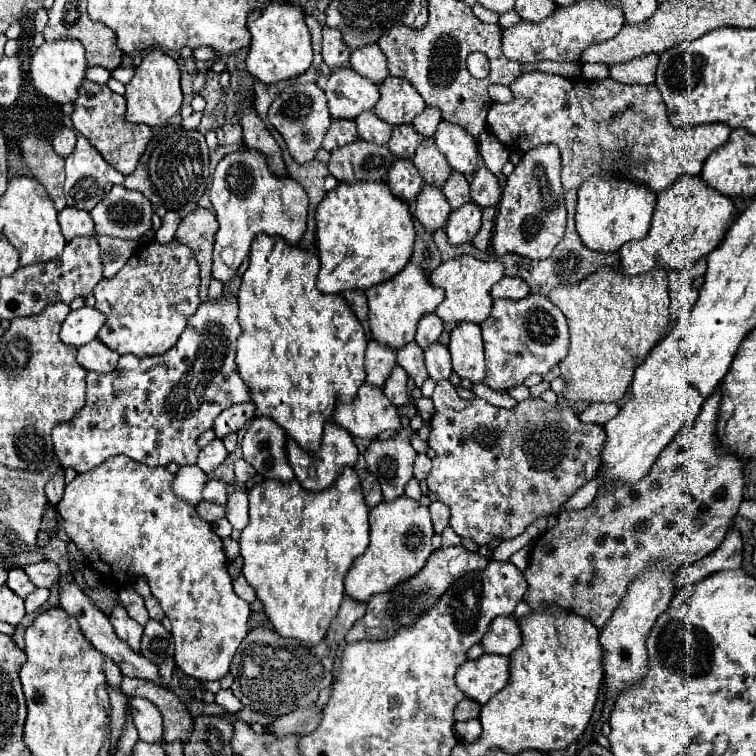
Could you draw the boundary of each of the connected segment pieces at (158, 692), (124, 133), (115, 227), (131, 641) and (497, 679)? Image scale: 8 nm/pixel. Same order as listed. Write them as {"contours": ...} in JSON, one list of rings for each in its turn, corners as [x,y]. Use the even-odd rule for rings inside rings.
{"contours":[[[[125,677],[123,681],[123,693],[131,695],[131,697],[145,697],[151,703],[157,705],[157,709],[163,715],[163,725],[165,729],[169,729],[169,733],[165,733],[165,741],[173,743],[173,741],[181,741],[187,743],[193,731],[193,717],[189,713],[189,709],[185,707],[185,703],[169,689],[155,685],[153,681],[143,681],[137,679],[135,689],[127,687],[127,681],[131,681],[129,677]]],[[[85,81],[81,85],[81,97],[73,103],[73,125],[81,131],[93,147],[103,155],[103,159],[113,165],[119,173],[129,175],[135,171],[139,157],[143,155],[147,143],[151,141],[151,127],[125,121],[125,97],[113,93],[107,85],[97,85]]],[[[115,185],[105,197],[91,209],[95,221],[95,233],[139,239],[147,229],[151,229],[153,207],[141,193]]],[[[117,605],[117,607],[113,609],[113,613],[111,613],[109,619],[111,619],[111,625],[113,625],[117,637],[119,637],[121,641],[125,641],[135,653],[139,653],[139,643],[141,643],[143,627],[139,627],[139,625],[127,615],[127,611],[125,611],[121,605]]],[[[485,653],[479,659],[469,659],[457,669],[455,679],[465,695],[485,705],[509,681],[509,657]]]]}

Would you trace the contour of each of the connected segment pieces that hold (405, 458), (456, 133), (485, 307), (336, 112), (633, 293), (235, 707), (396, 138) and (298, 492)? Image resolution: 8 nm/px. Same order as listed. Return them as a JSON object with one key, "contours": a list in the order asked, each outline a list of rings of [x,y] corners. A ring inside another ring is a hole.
{"contours":[[[[403,427],[397,437],[367,447],[365,463],[381,485],[383,501],[399,499],[413,477],[413,461],[417,453],[409,443],[411,431],[411,427]]],[[[441,121],[433,139],[435,139],[437,149],[445,155],[445,159],[455,171],[463,175],[475,171],[477,155],[479,155],[477,139],[465,133],[465,129],[449,121]]],[[[461,257],[453,259],[447,263],[441,263],[431,275],[429,283],[433,287],[441,287],[445,291],[443,303],[435,309],[435,313],[445,321],[445,323],[461,323],[461,321],[471,321],[481,325],[489,313],[493,299],[489,297],[489,289],[503,277],[503,265],[499,261],[477,261],[475,257]]],[[[351,67],[331,73],[325,87],[331,119],[355,119],[379,101],[379,89],[373,81],[361,77]]],[[[599,269],[595,275],[591,273],[585,281],[577,285],[565,285],[565,287],[553,289],[553,293],[549,293],[549,301],[561,309],[561,313],[567,319],[569,333],[571,333],[569,355],[559,363],[561,377],[565,379],[565,391],[563,391],[565,399],[571,403],[577,403],[577,401],[617,403],[621,401],[631,385],[635,367],[645,361],[645,357],[665,335],[665,329],[669,325],[667,271],[653,269],[643,275],[631,277],[613,269]]],[[[227,689],[227,691],[219,691],[217,695],[215,695],[215,703],[223,709],[223,711],[227,711],[227,713],[237,713],[243,705],[241,705],[241,701],[237,701],[237,697],[233,697],[233,693]]],[[[399,125],[399,127],[393,127],[393,135],[387,147],[395,157],[411,159],[419,141],[421,141],[421,135],[411,125]]],[[[343,469],[337,481],[329,489],[319,493],[301,489],[295,479],[287,485],[281,481],[265,479],[249,491],[249,525],[241,531],[239,539],[243,575],[247,583],[255,589],[257,599],[263,603],[263,611],[275,633],[313,645],[317,645],[325,637],[345,597],[343,579],[353,561],[367,549],[367,513],[369,509],[363,501],[361,485],[353,469]]]]}

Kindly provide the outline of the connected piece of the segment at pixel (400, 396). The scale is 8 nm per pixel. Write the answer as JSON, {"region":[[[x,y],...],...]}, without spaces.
{"region":[[[397,365],[397,367],[393,369],[393,373],[389,375],[389,379],[385,381],[385,385],[383,385],[383,393],[385,393],[385,395],[389,397],[389,401],[391,401],[393,405],[397,405],[397,407],[407,405],[407,403],[411,401],[409,391],[407,391],[407,379],[409,379],[407,371]]]}

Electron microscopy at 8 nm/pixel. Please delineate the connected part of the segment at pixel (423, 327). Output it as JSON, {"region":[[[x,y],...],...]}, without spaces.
{"region":[[[429,313],[425,315],[419,323],[417,323],[417,333],[415,333],[415,341],[421,349],[427,349],[429,345],[437,343],[439,335],[443,331],[443,321],[435,315],[435,313]]]}

